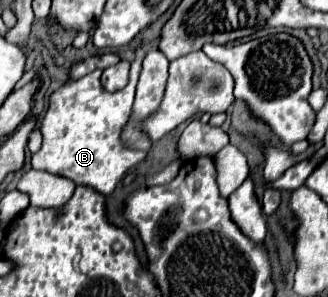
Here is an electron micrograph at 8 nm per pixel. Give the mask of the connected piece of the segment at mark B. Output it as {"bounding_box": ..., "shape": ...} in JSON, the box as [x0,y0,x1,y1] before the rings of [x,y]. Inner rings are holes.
{"bounding_box":[31,47,146,193],"shape":[[[142,47],[135,51],[135,59],[131,62],[130,81],[124,89],[110,93],[102,87],[100,77],[103,70],[96,69],[78,81],[70,81],[56,89],[50,97],[48,111],[40,121],[42,131],[42,147],[34,153],[31,165],[34,169],[44,169],[52,175],[68,177],[76,185],[90,185],[98,193],[112,193],[124,173],[138,165],[146,153],[124,147],[120,139],[120,131],[126,125],[135,98],[142,61],[145,52]]]}

